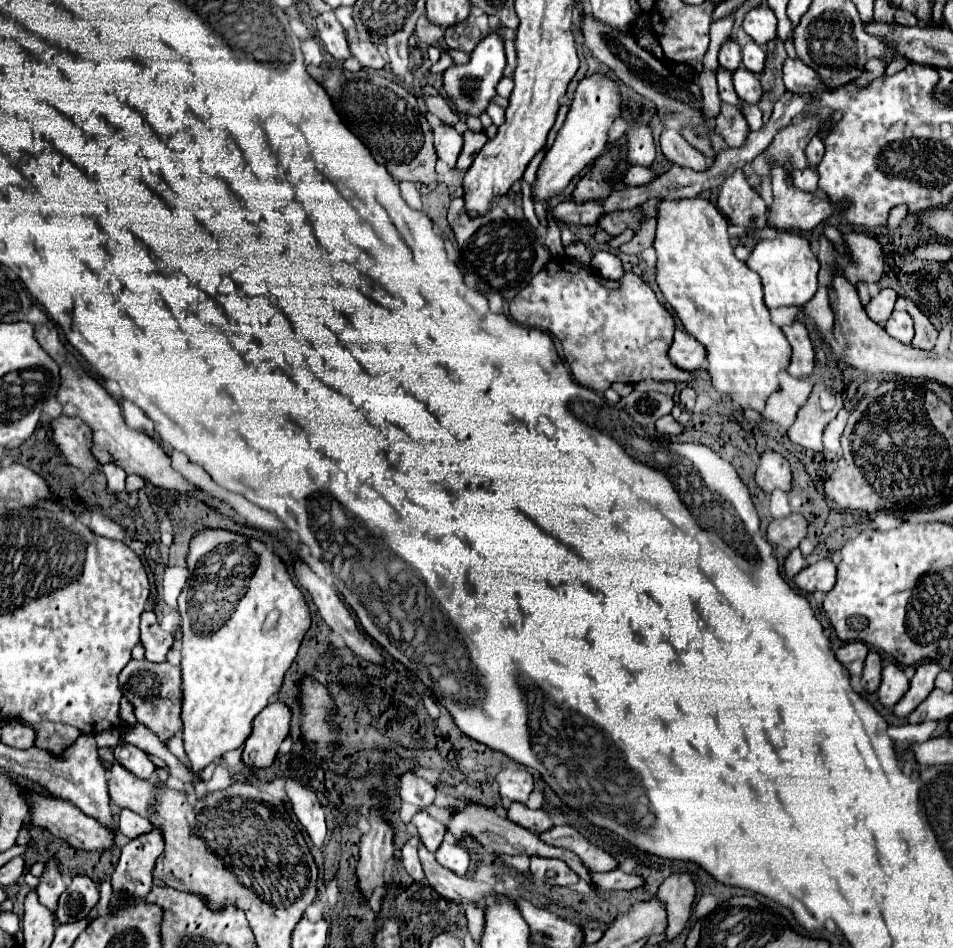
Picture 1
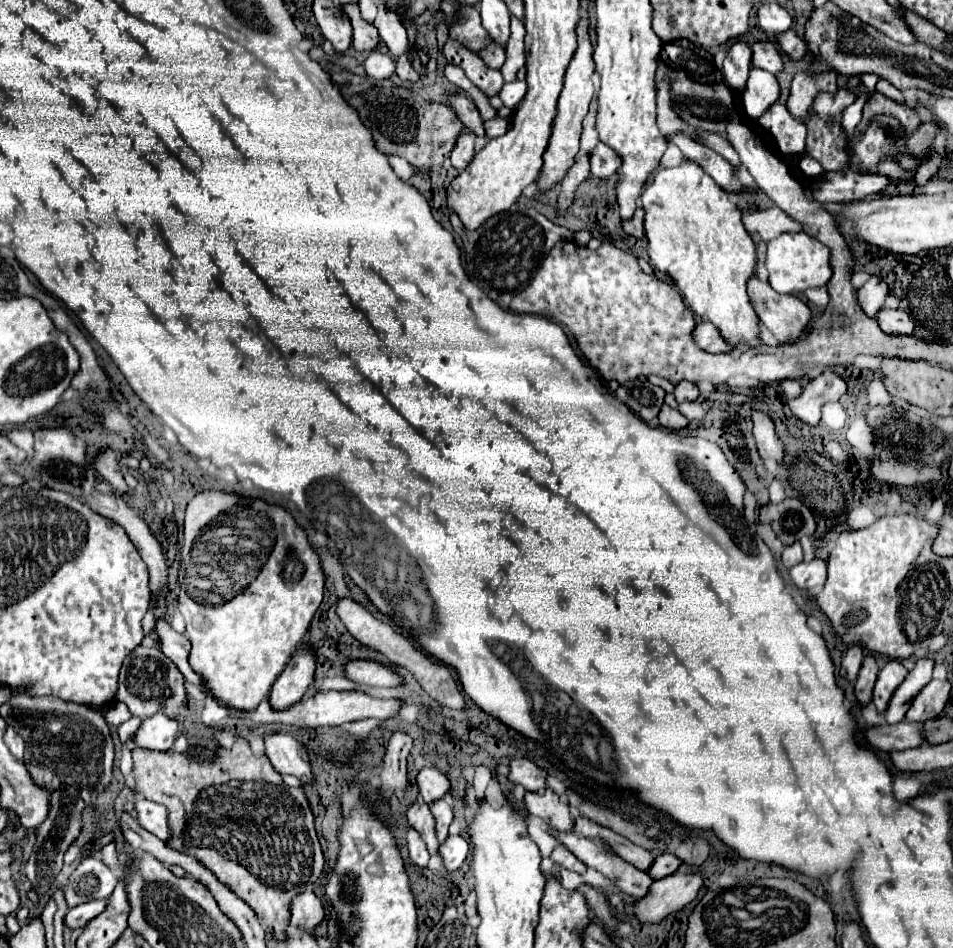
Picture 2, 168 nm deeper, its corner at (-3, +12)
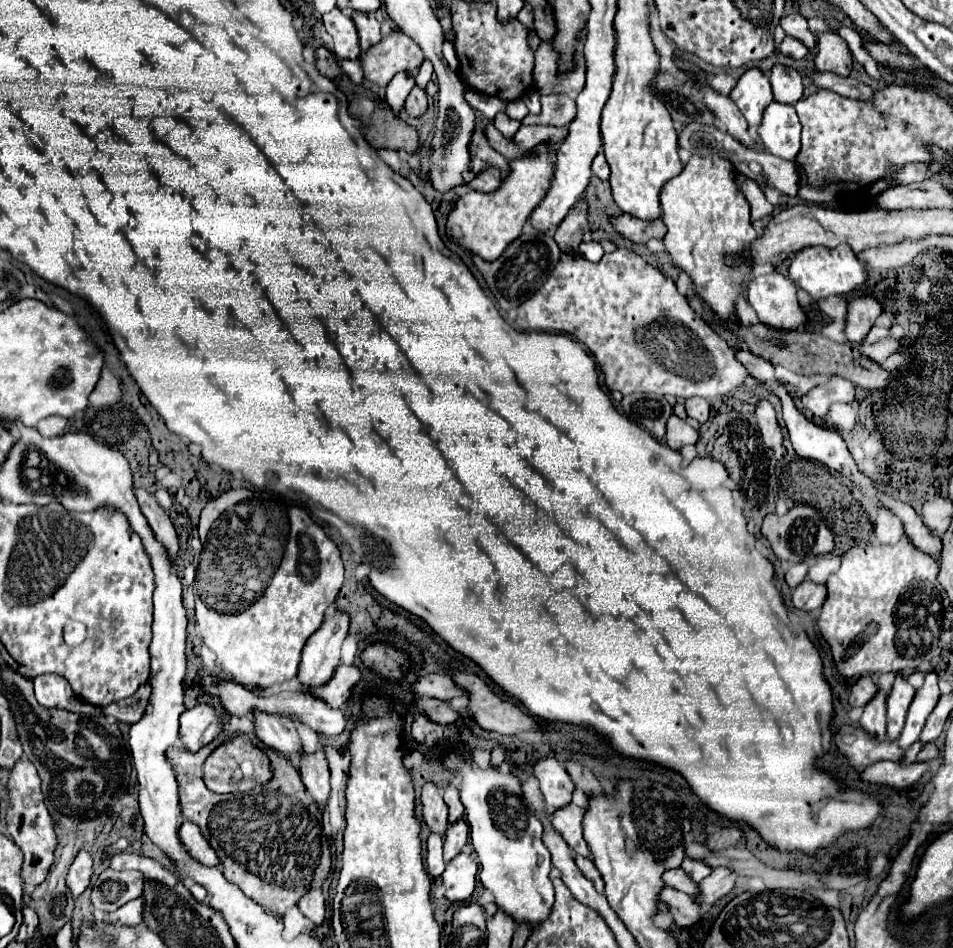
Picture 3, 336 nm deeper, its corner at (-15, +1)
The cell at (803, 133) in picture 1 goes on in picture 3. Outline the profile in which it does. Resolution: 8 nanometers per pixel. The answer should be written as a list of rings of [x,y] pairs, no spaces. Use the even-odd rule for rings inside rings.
[[[832,31],[820,33],[814,69],[820,73],[832,71],[840,77],[848,77],[852,69],[852,55],[850,55],[846,41],[838,33],[832,33]]]

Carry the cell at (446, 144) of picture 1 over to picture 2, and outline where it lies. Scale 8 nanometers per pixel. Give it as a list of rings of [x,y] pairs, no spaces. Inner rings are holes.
[[[462,134],[450,154],[450,162],[456,170],[464,170],[468,166],[468,162],[474,156],[474,144],[476,144],[476,136],[474,134]]]

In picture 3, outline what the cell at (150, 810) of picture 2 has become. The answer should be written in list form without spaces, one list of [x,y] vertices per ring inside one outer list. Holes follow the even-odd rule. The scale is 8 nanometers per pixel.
[[[184,821],[178,829],[178,839],[192,859],[200,861],[202,865],[210,865],[210,867],[220,865],[220,861],[216,859],[216,853],[208,847],[208,841],[200,835],[200,829],[196,827],[196,823]]]

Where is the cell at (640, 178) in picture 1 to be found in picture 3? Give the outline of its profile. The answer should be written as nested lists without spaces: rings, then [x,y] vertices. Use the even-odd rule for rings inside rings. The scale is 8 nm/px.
[[[602,153],[596,155],[596,159],[594,159],[594,163],[592,163],[592,173],[594,173],[598,179],[602,179],[602,181],[608,181],[608,179],[610,179],[610,167],[608,167],[606,157],[604,157]]]

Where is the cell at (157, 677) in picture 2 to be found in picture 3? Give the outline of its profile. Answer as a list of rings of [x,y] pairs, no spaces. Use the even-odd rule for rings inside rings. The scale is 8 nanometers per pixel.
[[[146,681],[138,687],[138,691],[126,699],[120,699],[116,703],[110,703],[108,707],[104,707],[104,715],[106,717],[114,717],[116,721],[124,721],[124,723],[136,723],[144,717],[148,699],[152,695],[152,683]]]

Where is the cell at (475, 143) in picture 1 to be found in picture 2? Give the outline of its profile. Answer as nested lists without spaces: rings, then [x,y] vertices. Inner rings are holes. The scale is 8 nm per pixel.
[[[492,118],[492,120],[486,120],[484,122],[484,128],[486,128],[486,138],[496,138],[496,136],[502,136],[504,132],[508,132],[510,128],[510,122],[506,118]]]

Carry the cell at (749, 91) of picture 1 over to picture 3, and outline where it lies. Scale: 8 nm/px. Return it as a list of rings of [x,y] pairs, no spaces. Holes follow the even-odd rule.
[[[772,101],[764,109],[758,135],[772,155],[794,161],[800,151],[800,121],[794,107]]]

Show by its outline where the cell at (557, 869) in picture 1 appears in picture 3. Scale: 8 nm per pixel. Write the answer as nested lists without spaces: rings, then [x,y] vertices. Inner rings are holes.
[[[574,855],[574,861],[576,861],[576,865],[580,867],[580,871],[584,873],[584,877],[586,877],[586,879],[590,879],[590,881],[594,883],[596,891],[604,893],[604,881],[602,881],[602,877],[600,877],[600,873],[598,873],[596,865],[594,865],[588,857],[582,857],[582,855]]]

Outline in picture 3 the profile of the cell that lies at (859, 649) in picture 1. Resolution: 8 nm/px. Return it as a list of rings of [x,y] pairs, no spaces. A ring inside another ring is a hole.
[[[862,675],[850,687],[850,705],[852,707],[864,707],[874,697],[876,691],[878,691],[878,687],[872,681],[872,677],[870,675]]]

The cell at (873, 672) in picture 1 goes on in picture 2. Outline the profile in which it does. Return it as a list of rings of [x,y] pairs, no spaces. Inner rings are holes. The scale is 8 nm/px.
[[[866,656],[864,664],[860,668],[858,680],[854,684],[854,694],[856,694],[856,700],[860,706],[868,706],[872,702],[872,690],[874,690],[876,678],[878,678],[878,664],[876,664],[874,656]]]

